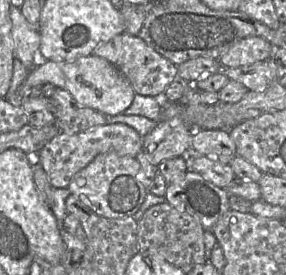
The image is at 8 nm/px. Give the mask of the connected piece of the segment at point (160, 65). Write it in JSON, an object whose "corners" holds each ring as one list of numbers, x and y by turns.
{"corners":[[123,32,101,43,93,55,102,57,116,66,130,81,135,93,162,98,167,87,177,78,178,67,148,46,139,37]]}

